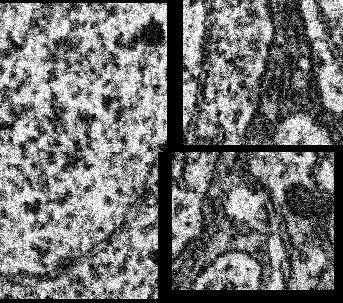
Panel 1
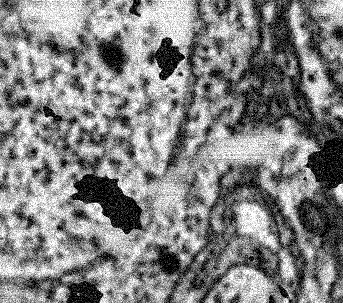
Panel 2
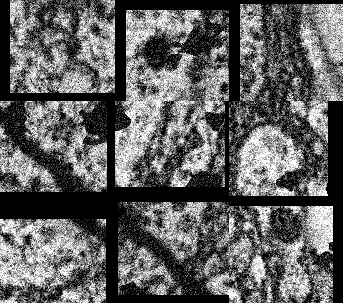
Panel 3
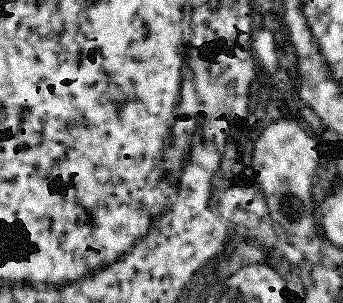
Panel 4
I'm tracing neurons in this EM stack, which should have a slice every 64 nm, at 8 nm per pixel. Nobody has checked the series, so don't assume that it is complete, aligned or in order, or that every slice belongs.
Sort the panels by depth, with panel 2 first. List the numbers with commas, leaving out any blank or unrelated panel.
2, 1, 3, 4

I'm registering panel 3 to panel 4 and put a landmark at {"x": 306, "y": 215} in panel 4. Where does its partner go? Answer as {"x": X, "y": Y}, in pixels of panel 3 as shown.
{"x": 297, "y": 232}

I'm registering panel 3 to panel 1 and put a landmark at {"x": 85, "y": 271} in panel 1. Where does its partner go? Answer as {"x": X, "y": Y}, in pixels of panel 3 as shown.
{"x": 97, "y": 286}

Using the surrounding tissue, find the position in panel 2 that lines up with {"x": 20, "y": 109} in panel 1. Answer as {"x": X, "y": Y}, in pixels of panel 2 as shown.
{"x": 25, "y": 106}

